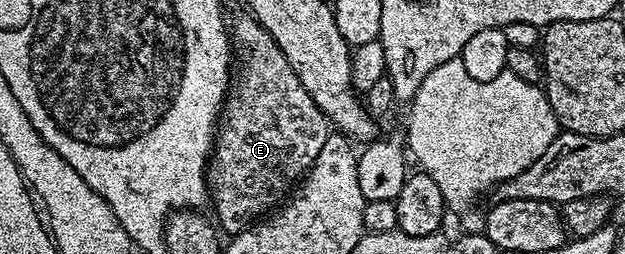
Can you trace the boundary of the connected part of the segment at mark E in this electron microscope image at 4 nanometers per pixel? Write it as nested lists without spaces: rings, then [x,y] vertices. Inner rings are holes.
[[[244,16],[235,23],[232,21],[229,33],[237,51],[238,65],[240,62],[243,67],[240,70],[238,67],[230,83],[217,123],[213,157],[207,163],[207,184],[213,206],[215,202],[213,216],[218,229],[224,235],[234,236],[264,216],[270,215],[288,197],[292,187],[317,160],[317,152],[321,152],[321,144],[325,144],[329,133],[329,123],[321,108],[317,108],[313,96],[305,92],[305,84],[297,80],[297,72],[293,72],[289,60],[285,60],[285,52],[277,48],[273,36],[265,32],[265,28],[256,18]]]

